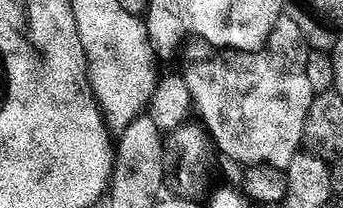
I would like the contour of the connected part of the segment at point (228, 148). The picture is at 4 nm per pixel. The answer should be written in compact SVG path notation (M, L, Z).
M270 49L214 52L203 62L189 63L184 70L193 109L217 153L243 162L246 168L288 166L303 145L306 117L316 97L315 79L308 69L305 52Z

